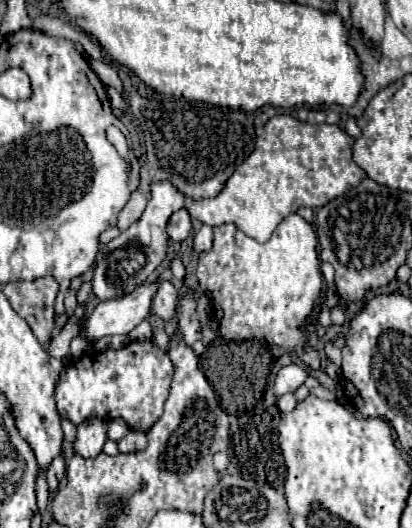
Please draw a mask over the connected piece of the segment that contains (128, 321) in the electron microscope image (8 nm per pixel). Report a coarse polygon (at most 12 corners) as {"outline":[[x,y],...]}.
{"outline":[[159,282],[103,300],[81,336],[99,340],[129,334],[149,318]]}

